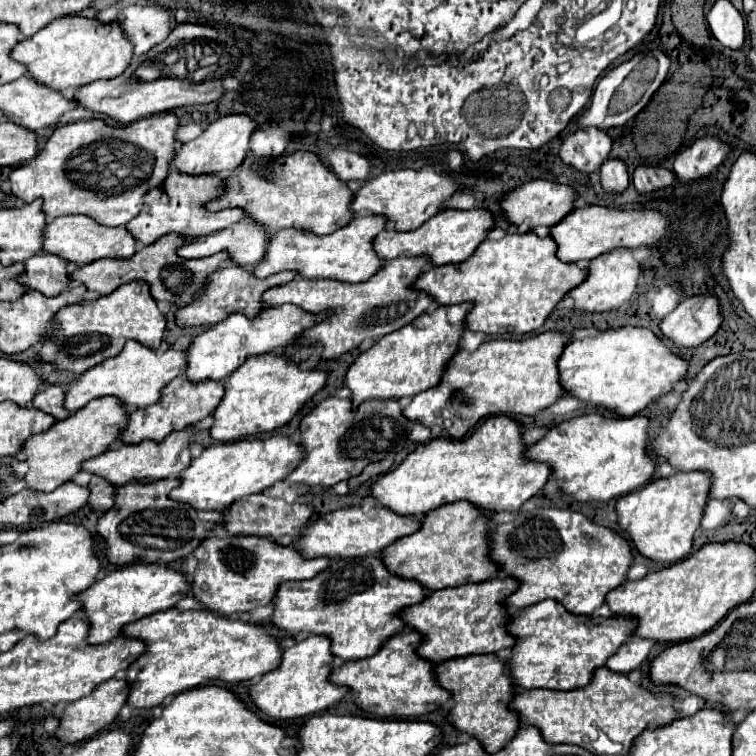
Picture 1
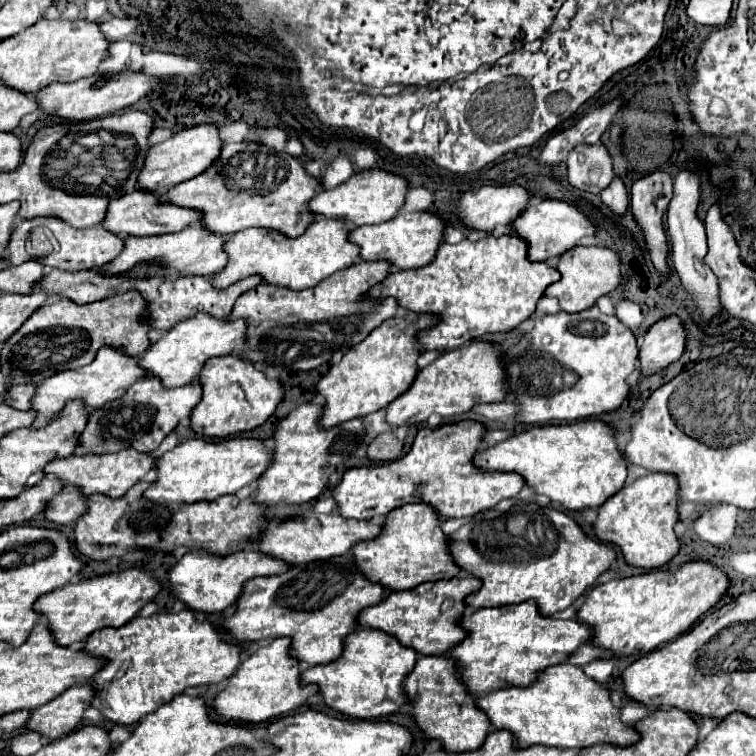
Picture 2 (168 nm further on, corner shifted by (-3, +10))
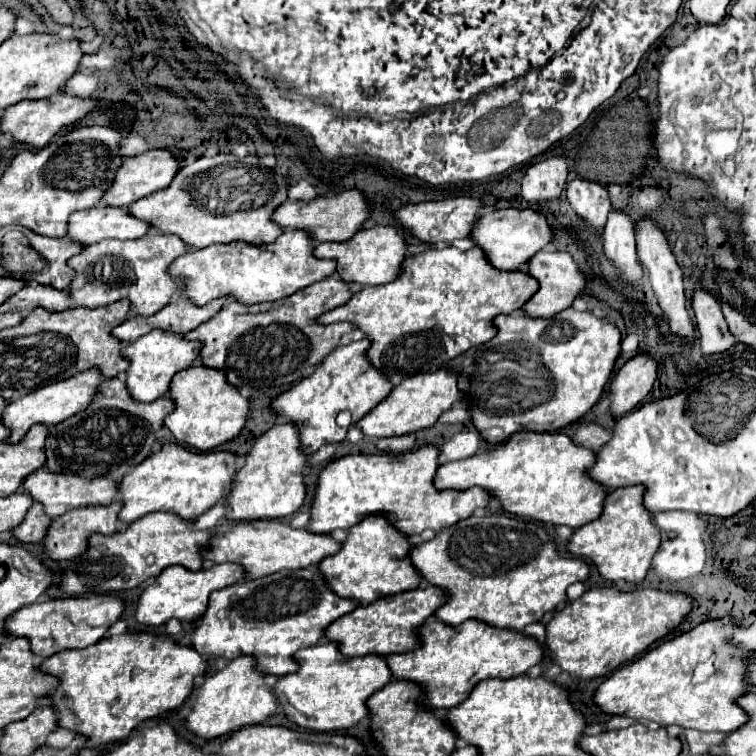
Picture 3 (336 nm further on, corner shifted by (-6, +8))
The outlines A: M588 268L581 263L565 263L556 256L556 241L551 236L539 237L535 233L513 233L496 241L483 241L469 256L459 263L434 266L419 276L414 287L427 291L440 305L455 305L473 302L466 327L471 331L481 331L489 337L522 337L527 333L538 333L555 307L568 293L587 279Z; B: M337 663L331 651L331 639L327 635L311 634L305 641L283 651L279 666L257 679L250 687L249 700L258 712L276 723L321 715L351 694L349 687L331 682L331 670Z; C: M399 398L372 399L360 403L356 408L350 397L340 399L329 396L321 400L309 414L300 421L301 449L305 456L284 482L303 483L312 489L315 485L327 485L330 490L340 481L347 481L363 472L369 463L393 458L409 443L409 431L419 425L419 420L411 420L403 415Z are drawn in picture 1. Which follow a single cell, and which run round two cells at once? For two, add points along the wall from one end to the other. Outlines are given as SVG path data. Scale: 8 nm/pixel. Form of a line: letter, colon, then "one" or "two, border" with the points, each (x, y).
A: one
B: one
C: one

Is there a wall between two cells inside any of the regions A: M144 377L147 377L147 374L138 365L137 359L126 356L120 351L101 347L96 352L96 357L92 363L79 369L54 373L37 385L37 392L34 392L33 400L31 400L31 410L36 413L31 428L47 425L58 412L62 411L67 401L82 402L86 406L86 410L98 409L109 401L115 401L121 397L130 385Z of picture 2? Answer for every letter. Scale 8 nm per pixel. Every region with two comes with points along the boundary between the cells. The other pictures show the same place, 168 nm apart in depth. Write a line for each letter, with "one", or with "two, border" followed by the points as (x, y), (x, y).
A: one

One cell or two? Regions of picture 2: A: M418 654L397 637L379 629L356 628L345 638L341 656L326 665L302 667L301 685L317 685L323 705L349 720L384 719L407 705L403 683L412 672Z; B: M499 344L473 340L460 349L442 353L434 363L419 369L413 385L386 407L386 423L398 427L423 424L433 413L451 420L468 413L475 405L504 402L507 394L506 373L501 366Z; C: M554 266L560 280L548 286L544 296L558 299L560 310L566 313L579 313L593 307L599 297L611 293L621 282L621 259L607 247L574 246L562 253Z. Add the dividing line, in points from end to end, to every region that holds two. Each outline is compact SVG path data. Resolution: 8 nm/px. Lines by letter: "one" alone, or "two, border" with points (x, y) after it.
A: one
B: one
C: one

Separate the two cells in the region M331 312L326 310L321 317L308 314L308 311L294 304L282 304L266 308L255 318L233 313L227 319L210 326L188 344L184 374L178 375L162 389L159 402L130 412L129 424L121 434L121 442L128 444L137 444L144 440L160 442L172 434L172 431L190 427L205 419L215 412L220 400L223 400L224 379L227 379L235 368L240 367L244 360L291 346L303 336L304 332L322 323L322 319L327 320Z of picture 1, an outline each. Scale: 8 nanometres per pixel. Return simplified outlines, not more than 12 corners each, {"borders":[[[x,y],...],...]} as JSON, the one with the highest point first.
{"borders":[[[294,304],[233,313],[188,344],[184,376],[224,381],[327,320]],[[178,375],[120,440],[160,442],[213,414],[224,381]]]}

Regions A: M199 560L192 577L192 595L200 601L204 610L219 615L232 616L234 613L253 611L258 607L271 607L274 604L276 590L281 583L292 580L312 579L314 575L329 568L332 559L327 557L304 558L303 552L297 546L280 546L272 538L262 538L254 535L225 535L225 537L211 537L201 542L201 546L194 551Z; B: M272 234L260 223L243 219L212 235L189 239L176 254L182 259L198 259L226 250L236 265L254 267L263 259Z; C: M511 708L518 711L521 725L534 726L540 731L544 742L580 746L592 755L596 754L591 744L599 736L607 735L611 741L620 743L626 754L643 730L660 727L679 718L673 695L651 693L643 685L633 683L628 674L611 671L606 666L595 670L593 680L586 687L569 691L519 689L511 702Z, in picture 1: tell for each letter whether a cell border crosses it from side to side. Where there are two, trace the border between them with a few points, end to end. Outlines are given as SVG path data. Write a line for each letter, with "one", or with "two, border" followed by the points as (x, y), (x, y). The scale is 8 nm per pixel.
A: one
B: one
C: one

